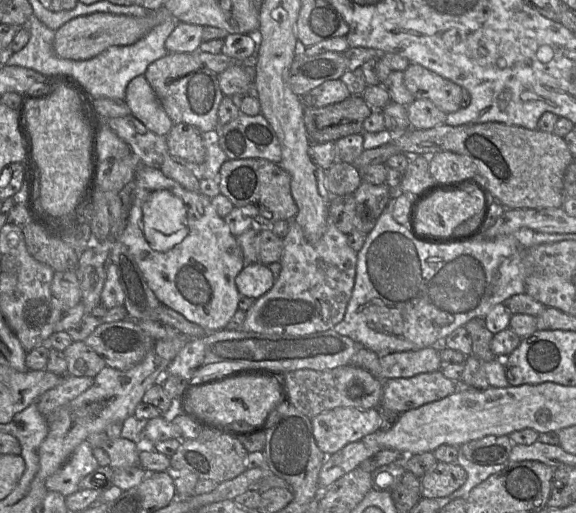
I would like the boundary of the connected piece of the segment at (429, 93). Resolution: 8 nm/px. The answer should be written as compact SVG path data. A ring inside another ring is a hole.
M420 64L408 66L404 84L415 99L430 100L447 114L462 108L463 87Z

